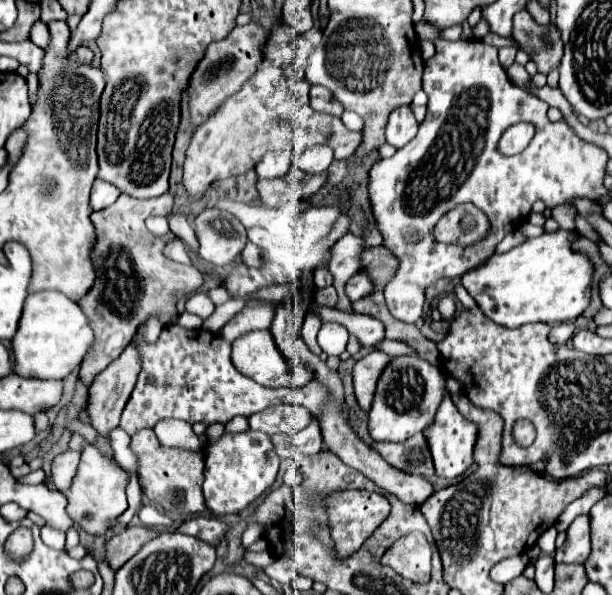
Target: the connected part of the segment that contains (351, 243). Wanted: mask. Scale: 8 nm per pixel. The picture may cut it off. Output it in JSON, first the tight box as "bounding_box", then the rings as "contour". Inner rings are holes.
{"bounding_box":[329,234,361,314],"contour":[[[355,234],[341,236],[333,246],[333,256],[329,262],[329,272],[333,274],[333,286],[339,294],[337,310],[353,314],[351,300],[345,296],[345,282],[359,270],[361,258],[361,238]]]}

